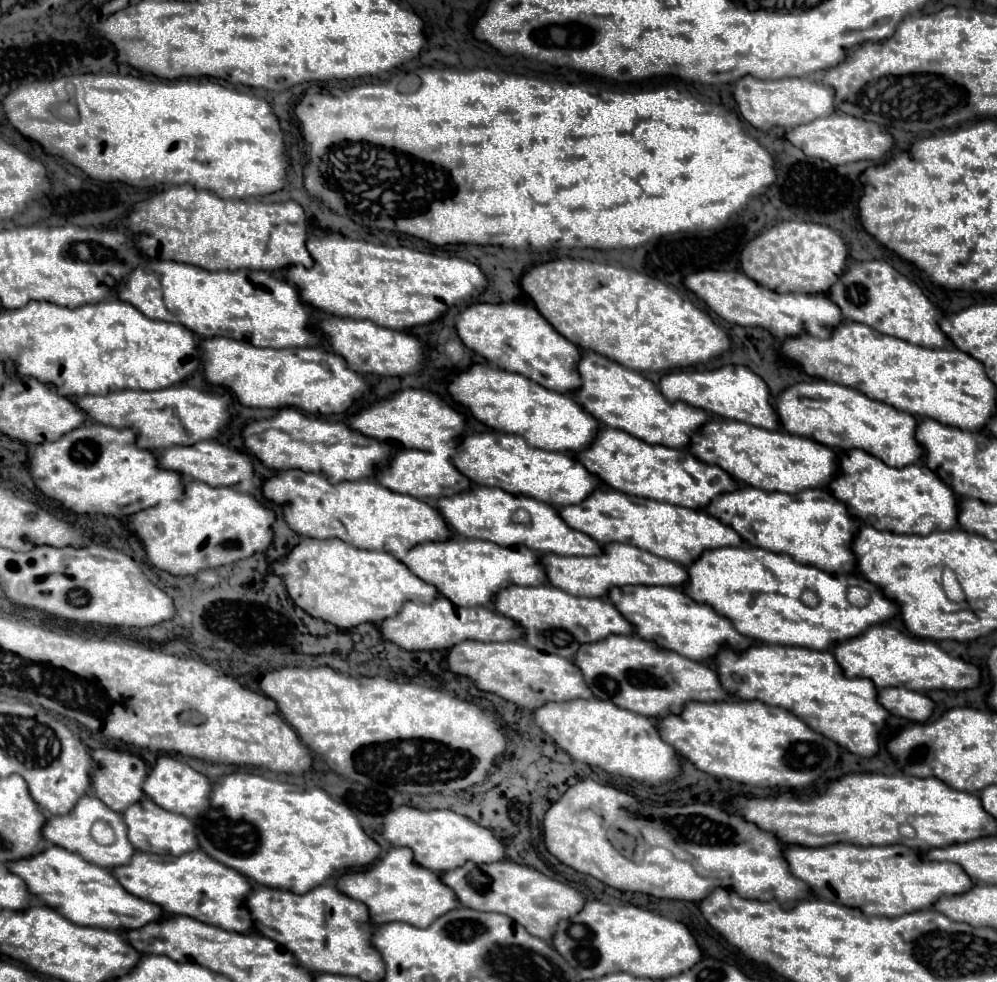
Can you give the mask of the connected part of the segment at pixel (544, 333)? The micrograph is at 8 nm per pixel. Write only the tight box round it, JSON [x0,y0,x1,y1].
[456,303,580,393]

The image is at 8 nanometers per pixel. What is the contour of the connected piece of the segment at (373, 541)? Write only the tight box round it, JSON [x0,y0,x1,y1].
[262,469,452,555]

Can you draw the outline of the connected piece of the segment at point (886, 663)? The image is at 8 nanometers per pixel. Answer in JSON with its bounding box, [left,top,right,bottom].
[832,625,980,691]

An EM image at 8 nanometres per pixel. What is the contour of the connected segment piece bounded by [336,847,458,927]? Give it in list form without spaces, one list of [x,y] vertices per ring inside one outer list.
[[[392,847],[376,865],[364,871],[350,871],[336,879],[336,887],[354,901],[368,907],[370,923],[382,925],[392,921],[410,923],[414,927],[428,927],[438,915],[458,907],[458,901],[450,887],[446,887],[438,875],[430,869],[412,863],[412,851],[406,847]]]

